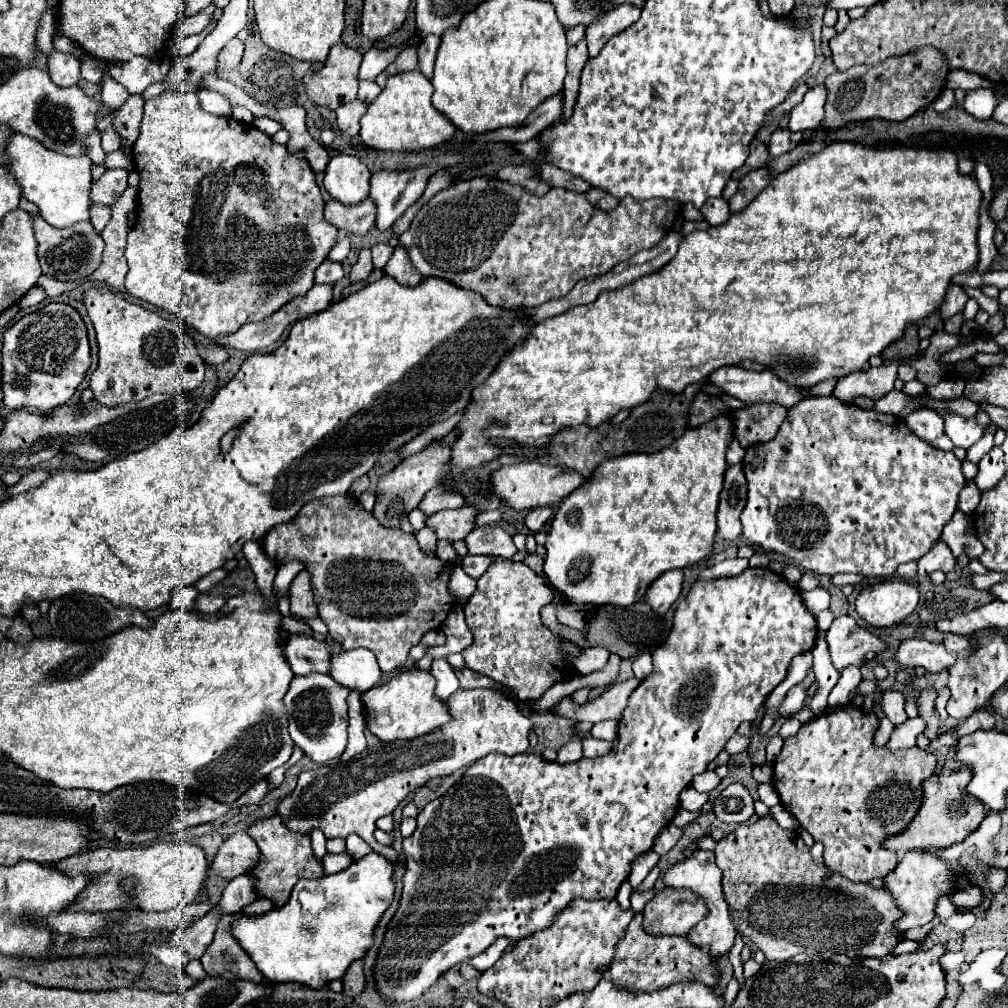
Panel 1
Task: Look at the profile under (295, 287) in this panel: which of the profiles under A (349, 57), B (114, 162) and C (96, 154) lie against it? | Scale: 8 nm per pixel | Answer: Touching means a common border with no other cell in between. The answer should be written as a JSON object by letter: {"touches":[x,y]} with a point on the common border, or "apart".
{"A":"apart","B":{"touches":[133,163]},"C":"apart"}

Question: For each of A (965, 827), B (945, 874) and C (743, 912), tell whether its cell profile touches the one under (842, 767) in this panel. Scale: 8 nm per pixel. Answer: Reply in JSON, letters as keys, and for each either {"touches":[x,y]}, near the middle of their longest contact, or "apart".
{"A":{"touches":[908,823]},"B":{"touches":[893,868]},"C":{"touches":[841,874]}}

